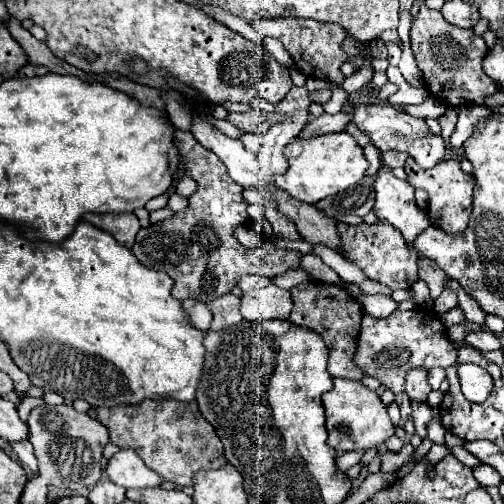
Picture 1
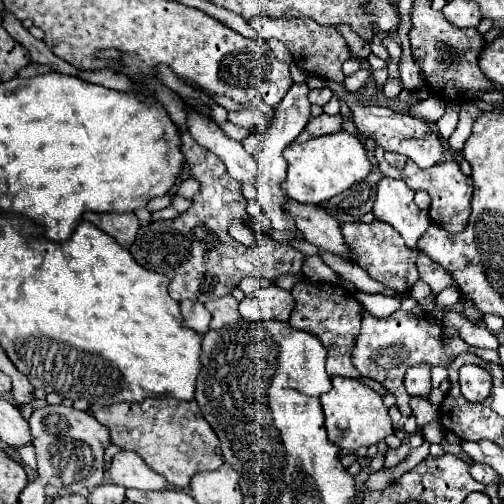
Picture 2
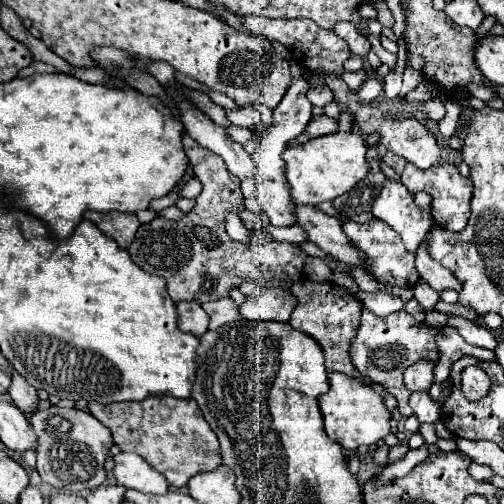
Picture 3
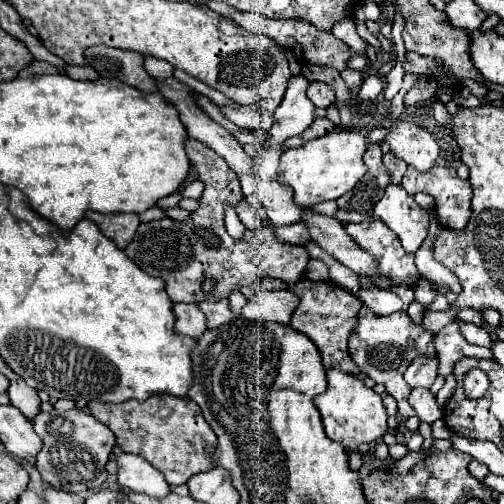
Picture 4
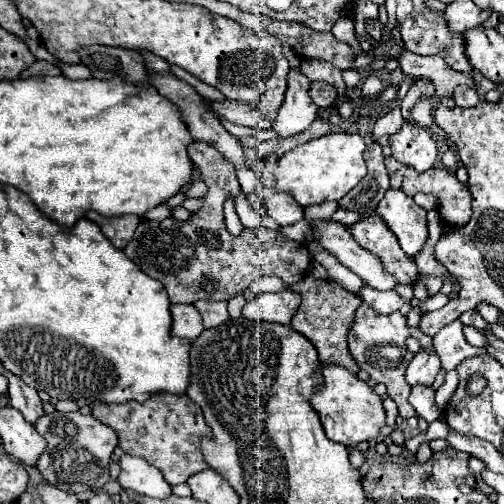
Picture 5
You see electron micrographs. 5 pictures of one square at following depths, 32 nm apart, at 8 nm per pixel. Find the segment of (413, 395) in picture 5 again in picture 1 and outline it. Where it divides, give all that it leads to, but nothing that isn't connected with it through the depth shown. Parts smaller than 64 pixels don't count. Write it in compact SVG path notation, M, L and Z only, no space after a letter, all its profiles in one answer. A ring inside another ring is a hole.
M412 404L412 420L414 420L414 426L416 426L416 434L420 438L426 438L426 434L428 434L426 426L432 420L430 406L428 404Z

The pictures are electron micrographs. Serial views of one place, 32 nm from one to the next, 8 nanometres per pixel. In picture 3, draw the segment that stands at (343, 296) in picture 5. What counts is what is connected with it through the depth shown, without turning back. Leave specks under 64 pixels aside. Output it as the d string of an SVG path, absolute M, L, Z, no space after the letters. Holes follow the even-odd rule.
M302 278L300 282L292 284L290 290L298 304L290 316L290 326L294 330L306 332L312 338L316 338L326 354L326 372L340 372L352 378L360 378L360 372L356 372L356 366L350 360L350 344L356 336L356 330L360 326L360 312L362 304L346 290L340 288L334 282L312 282L308 278Z

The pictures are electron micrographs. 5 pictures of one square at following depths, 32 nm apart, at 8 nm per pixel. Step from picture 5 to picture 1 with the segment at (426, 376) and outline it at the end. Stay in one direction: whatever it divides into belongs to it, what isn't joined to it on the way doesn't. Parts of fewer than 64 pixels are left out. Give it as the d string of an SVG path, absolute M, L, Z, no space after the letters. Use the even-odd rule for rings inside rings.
M420 368L408 372L408 376L406 376L406 394L410 396L410 400L414 400L414 402L426 402L426 396L432 390L428 386L428 382L426 382L426 376L428 376L428 372L424 372Z

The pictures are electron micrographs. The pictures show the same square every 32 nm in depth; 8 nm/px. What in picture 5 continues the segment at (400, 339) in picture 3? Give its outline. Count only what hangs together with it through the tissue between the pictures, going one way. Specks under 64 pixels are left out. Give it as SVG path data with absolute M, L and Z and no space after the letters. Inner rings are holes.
M362 304L362 308L356 310L356 318L354 318L354 326L348 334L348 348L352 358L356 360L356 364L360 366L360 370L364 370L374 382L384 382L388 388L388 396L398 404L398 414L402 418L410 418L416 416L416 410L408 404L408 394L410 394L410 386L404 380L404 372L410 364L410 360L414 358L414 354L406 348L406 338L416 338L420 342L422 350L432 352L432 338L428 334L424 334L418 326L410 328L408 326L408 318L402 316L400 311L392 312L388 316L376 314L368 304Z

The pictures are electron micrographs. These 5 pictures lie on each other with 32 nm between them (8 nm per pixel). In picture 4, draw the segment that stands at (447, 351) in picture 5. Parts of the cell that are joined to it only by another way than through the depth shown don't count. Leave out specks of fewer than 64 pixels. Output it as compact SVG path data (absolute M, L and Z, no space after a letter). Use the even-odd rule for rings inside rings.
M452 322L448 326L444 326L438 334L436 334L436 352L438 352L438 376L446 378L456 360L462 360L464 356L474 356L474 358L482 358L482 360L492 360L492 350L490 348L480 348L480 346L472 346L464 340L464 336L458 330L458 324Z

